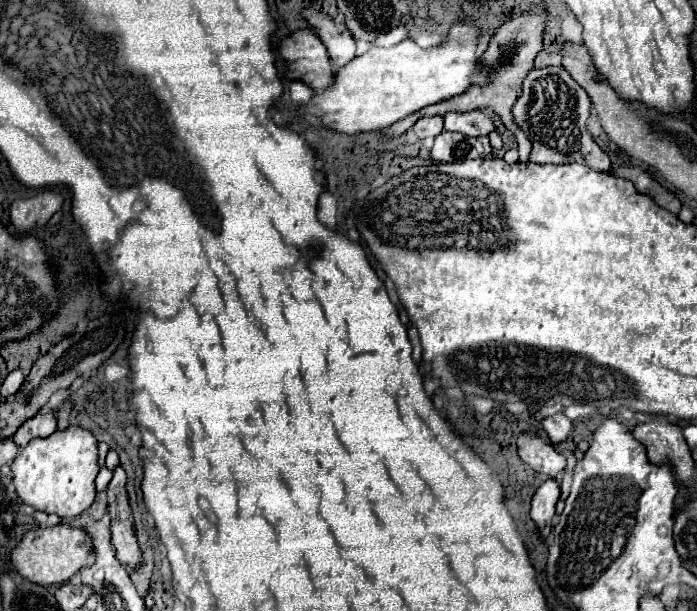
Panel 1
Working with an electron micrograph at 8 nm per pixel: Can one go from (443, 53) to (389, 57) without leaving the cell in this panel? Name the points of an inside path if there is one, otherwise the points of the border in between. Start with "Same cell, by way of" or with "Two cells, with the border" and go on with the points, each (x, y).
Same cell, by way of (402, 63)

